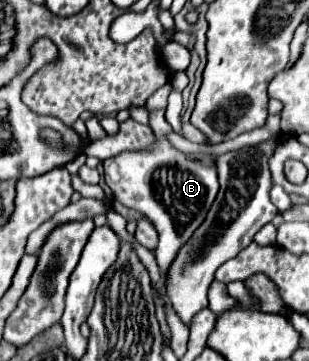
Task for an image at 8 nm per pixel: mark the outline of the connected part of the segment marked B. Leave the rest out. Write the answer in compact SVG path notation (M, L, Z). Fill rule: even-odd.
M163 111L149 113L151 129L155 141L141 151L123 151L115 157L103 161L105 181L113 191L113 199L121 205L145 215L159 233L159 245L155 249L161 279L167 279L169 267L177 257L177 251L191 239L197 227L205 221L207 211L219 191L217 171L211 163L191 159L187 153L179 151L169 139L171 125L167 123Z

